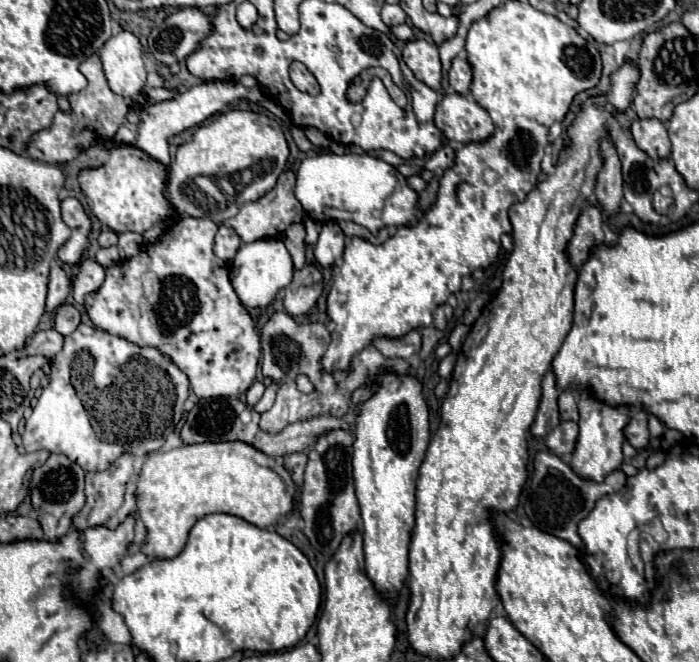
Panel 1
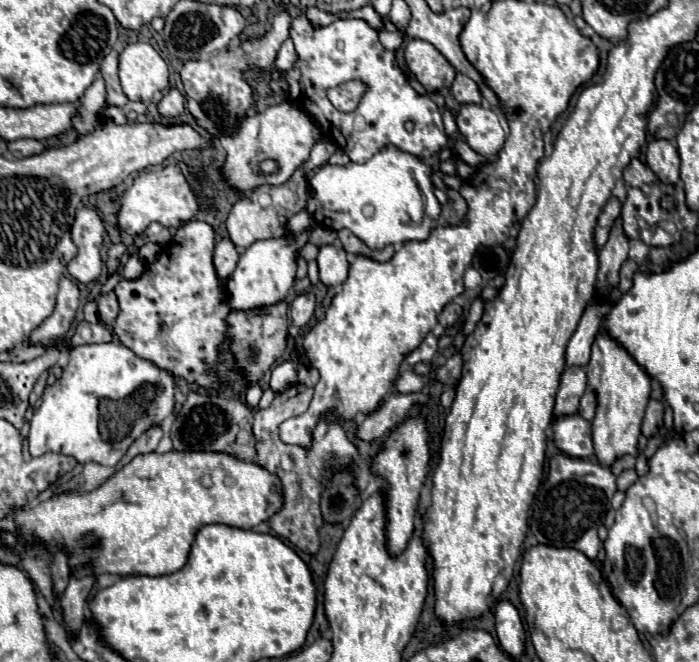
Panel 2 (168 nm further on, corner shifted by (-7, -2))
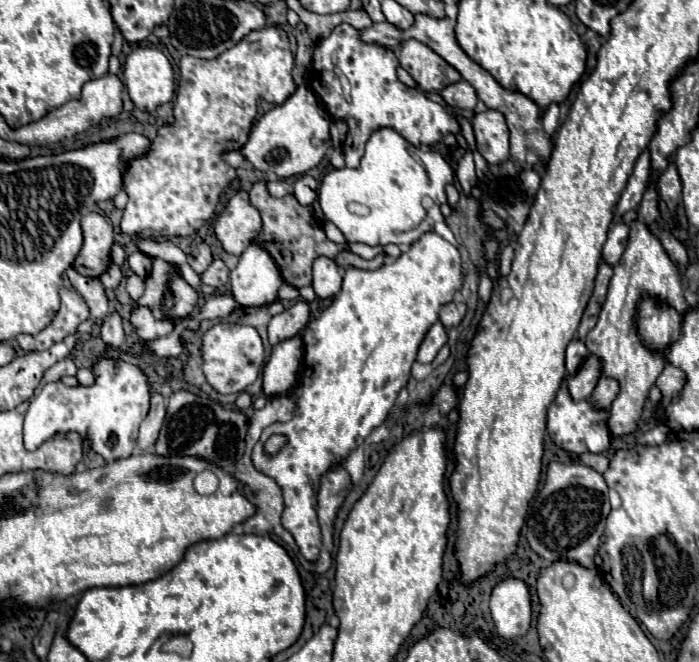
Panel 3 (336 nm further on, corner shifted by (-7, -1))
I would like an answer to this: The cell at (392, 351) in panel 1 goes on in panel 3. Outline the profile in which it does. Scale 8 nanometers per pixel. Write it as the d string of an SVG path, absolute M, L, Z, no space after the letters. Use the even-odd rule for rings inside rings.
M436 321L430 331L426 333L420 349L418 349L418 355L416 355L416 361L418 363L432 363L432 359L436 357L436 353L440 351L440 347L446 343L446 331L442 327L440 321Z

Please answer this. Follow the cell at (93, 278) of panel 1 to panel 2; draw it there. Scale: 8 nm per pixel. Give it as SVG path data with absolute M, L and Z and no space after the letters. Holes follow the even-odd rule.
M110 292L108 296L98 296L98 316L106 326L112 326L116 322L120 308L118 308L118 300L116 294Z

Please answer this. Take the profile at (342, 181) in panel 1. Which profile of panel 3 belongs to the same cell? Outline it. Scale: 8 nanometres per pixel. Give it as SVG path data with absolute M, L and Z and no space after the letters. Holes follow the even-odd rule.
M378 129L366 143L366 153L362 157L360 167L334 169L328 175L324 175L318 189L318 203L322 207L324 219L332 221L350 243L364 243L370 247L376 247L376 245L384 247L388 243L412 245L424 233L432 231L438 219L442 219L440 205L446 201L444 185L452 183L452 179L454 179L454 173L448 159L444 159L444 155L436 153L429 146L412 147L394 129ZM424 197L430 197L434 201L430 209L424 209L422 205Z

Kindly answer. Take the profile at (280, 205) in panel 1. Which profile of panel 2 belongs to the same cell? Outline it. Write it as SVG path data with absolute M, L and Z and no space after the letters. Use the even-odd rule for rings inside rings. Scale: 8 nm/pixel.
M322 138L320 142L316 142L316 146L312 148L310 152L310 158L306 164L302 164L294 176L284 182L282 186L258 186L254 188L252 192L248 192L244 198L240 198L228 218L226 218L226 230L228 230L228 236L232 240L232 244L242 250L242 248L248 248L250 244L258 242L258 240L268 240L268 238L282 238L286 234L286 222L290 216L298 214L300 210L306 208L306 172L314 170L318 164L326 164L328 158L338 150L338 146L328 140L328 138Z

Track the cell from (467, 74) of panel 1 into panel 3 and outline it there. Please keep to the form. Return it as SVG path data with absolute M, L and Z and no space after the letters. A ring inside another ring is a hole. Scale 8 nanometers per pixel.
M458 81L452 83L448 87L444 87L440 91L440 95L444 97L444 101L452 107L452 109L462 109L462 111L474 111L478 105L478 97L474 87L468 81Z

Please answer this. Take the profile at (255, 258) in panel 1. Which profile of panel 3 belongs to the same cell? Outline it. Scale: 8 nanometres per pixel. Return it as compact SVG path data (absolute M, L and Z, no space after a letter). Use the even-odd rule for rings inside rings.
M252 243L240 255L238 265L230 271L234 301L244 307L260 307L276 301L282 283L284 279L276 261L258 243Z

